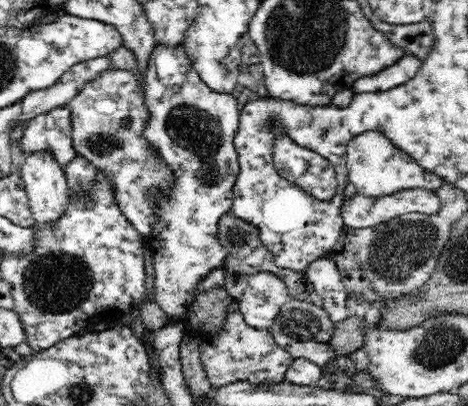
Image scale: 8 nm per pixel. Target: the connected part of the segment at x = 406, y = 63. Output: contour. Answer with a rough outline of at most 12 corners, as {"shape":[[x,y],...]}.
{"shape":[[406,52],[394,65],[361,77],[355,94],[380,92],[413,78],[422,60]]}

